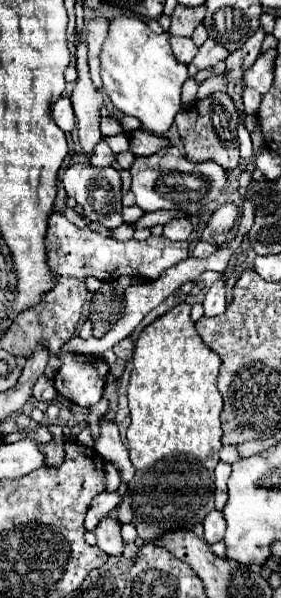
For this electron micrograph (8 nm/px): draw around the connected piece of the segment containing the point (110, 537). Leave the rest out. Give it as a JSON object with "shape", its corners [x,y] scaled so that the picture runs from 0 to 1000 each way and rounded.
{"shape":[[[374,865],[352,881],[338,885],[345,895],[345,915],[367,918],[381,928],[438,928],[445,908],[431,901],[431,881],[402,865]]]}

